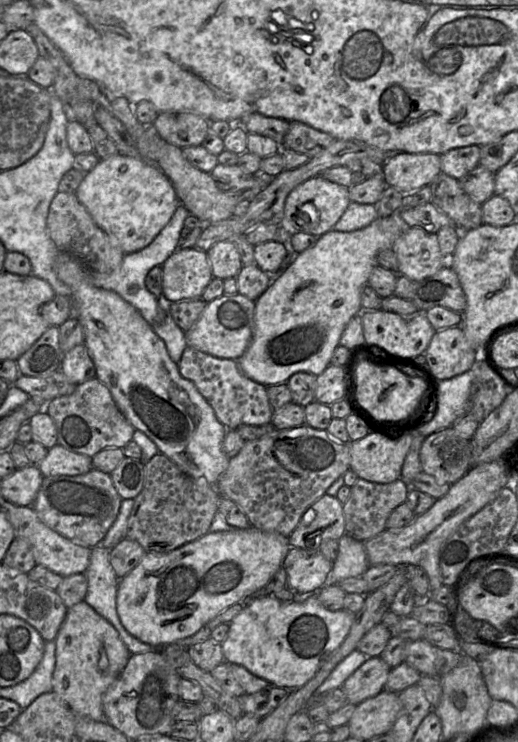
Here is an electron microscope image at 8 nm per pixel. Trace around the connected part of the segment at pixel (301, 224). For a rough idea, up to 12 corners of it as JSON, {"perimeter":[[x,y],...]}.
{"perimeter":[[317,175],[288,194],[282,226],[319,237],[350,202]]}

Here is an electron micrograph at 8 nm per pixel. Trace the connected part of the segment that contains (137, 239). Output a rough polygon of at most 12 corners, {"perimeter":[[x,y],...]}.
{"perimeter":[[121,153],[75,194],[125,254],[181,204],[159,168]]}

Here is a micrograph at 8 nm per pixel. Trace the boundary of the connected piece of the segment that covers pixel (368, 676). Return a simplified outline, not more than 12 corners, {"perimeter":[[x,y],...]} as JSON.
{"perimeter":[[369,657],[341,686],[357,705],[385,689],[391,667]]}

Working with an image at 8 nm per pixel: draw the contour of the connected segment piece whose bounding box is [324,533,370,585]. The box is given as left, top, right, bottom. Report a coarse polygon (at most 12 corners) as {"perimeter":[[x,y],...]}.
{"perimeter":[[345,533],[324,585],[362,576],[370,566],[364,541]]}

